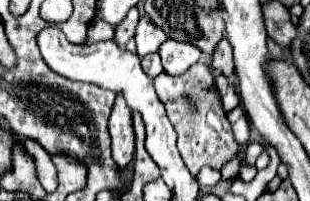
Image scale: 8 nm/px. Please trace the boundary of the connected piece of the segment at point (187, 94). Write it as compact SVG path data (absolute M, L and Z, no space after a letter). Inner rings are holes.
M196 62L182 76L170 76L162 72L154 78L154 90L166 108L166 114L178 134L178 150L186 162L190 174L198 174L202 166L220 170L234 154L238 154L238 142L232 136L230 122L222 108L222 98L216 92L212 68Z

